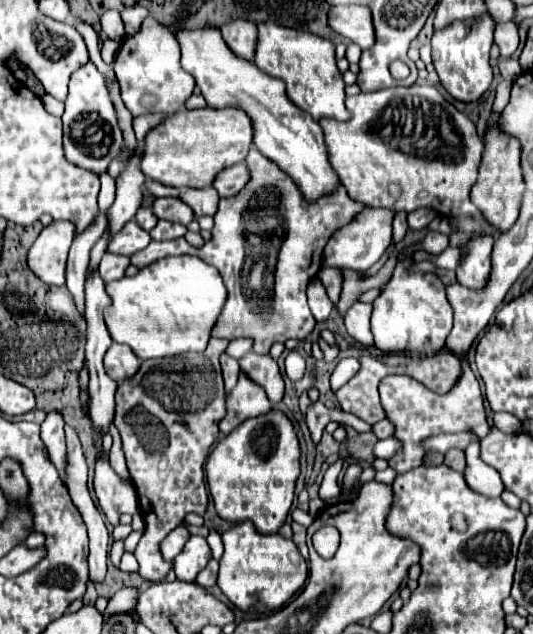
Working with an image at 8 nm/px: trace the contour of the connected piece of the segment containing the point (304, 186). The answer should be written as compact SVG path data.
M217 27L177 29L175 37L181 45L181 67L195 77L197 87L207 99L209 107L237 107L253 119L253 143L269 161L277 163L287 173L303 199L315 203L339 189L341 179L329 163L329 153L323 141L323 129L313 117L293 105L285 93L285 83L273 79L257 69L253 61L237 57L221 37Z

